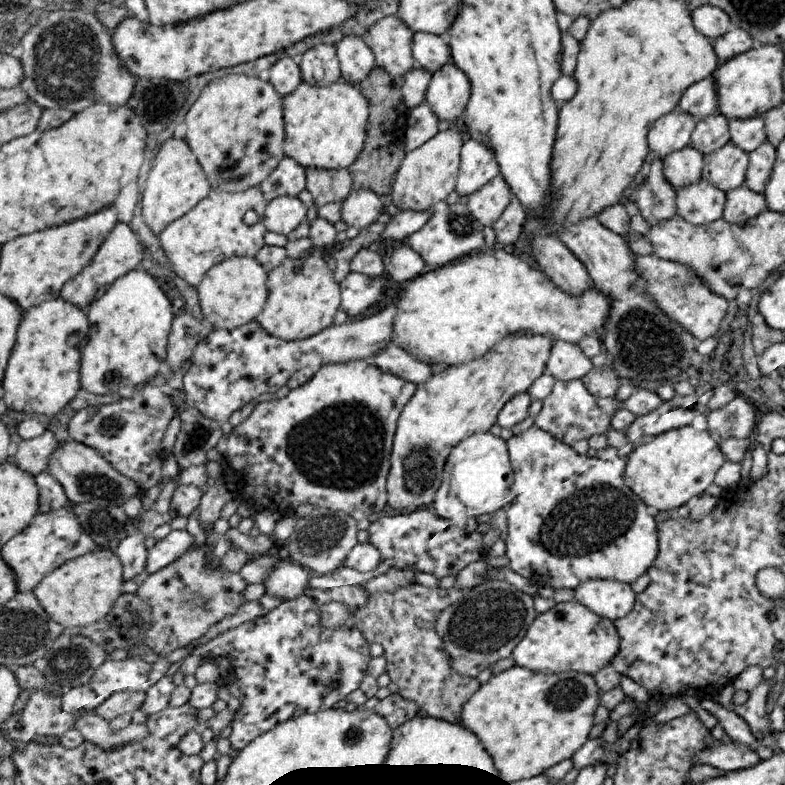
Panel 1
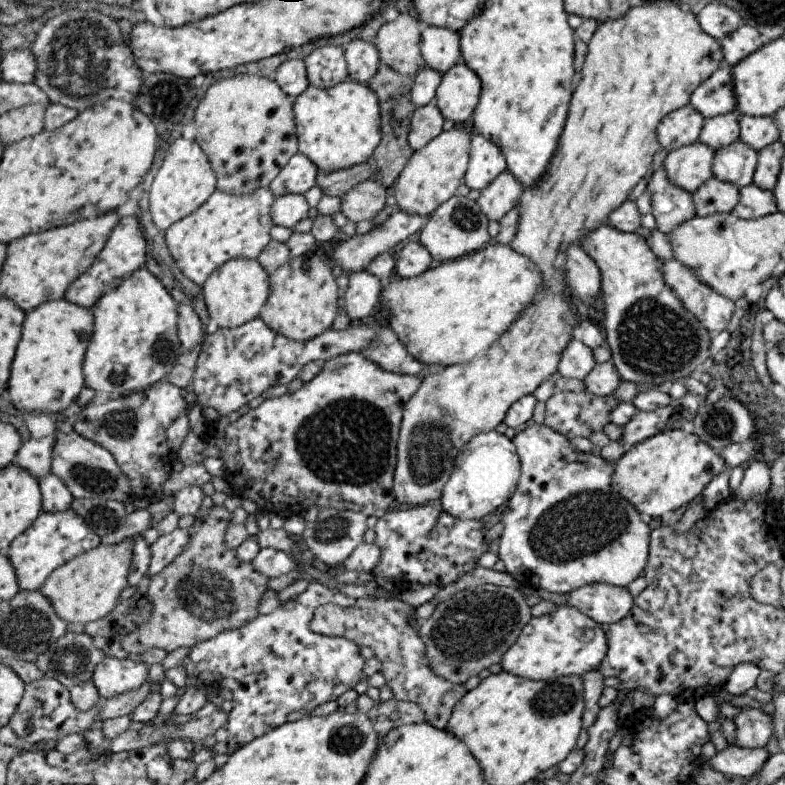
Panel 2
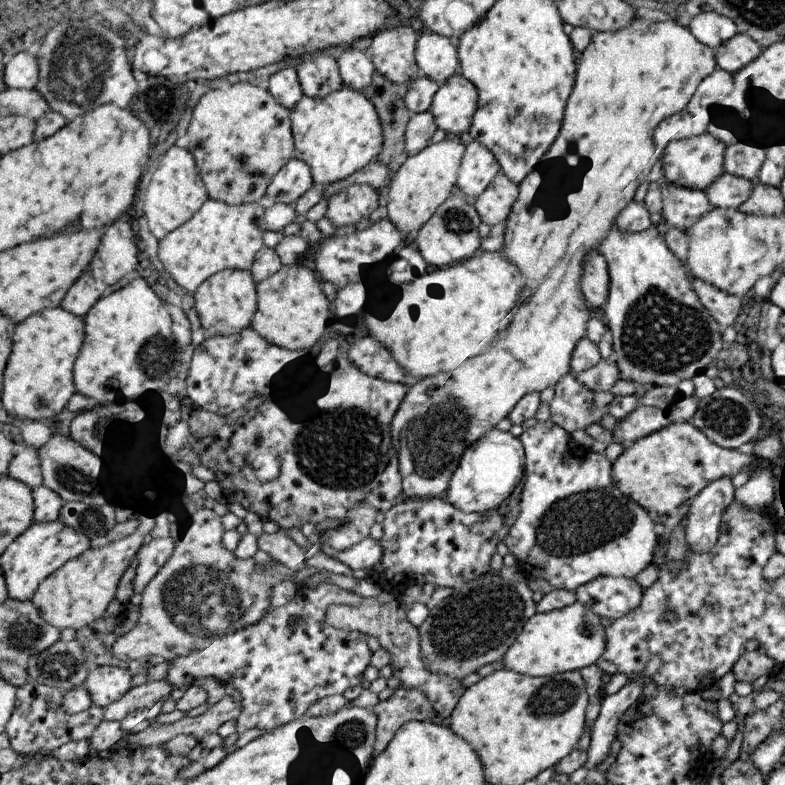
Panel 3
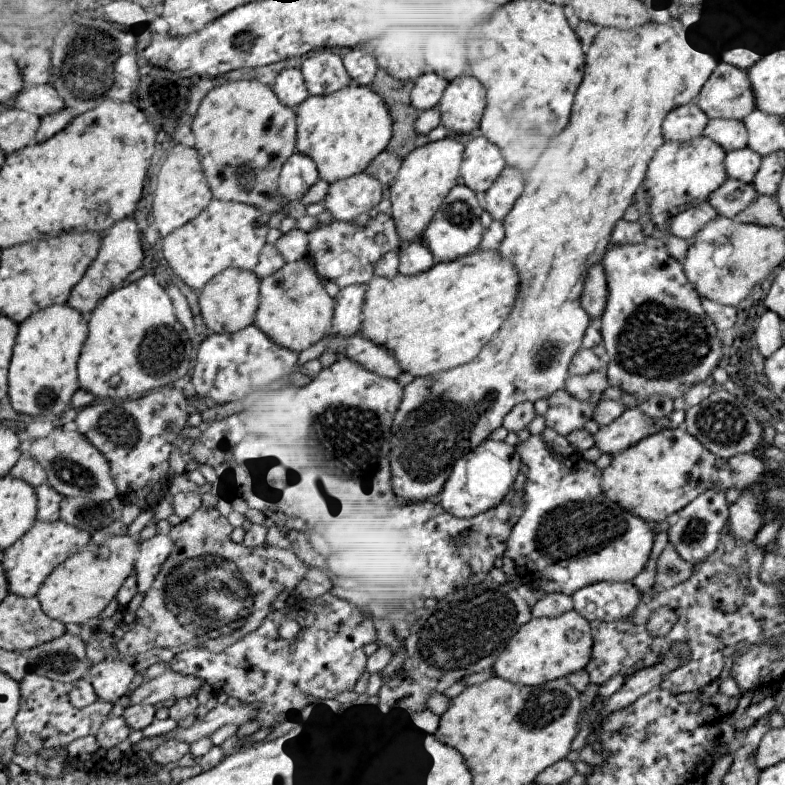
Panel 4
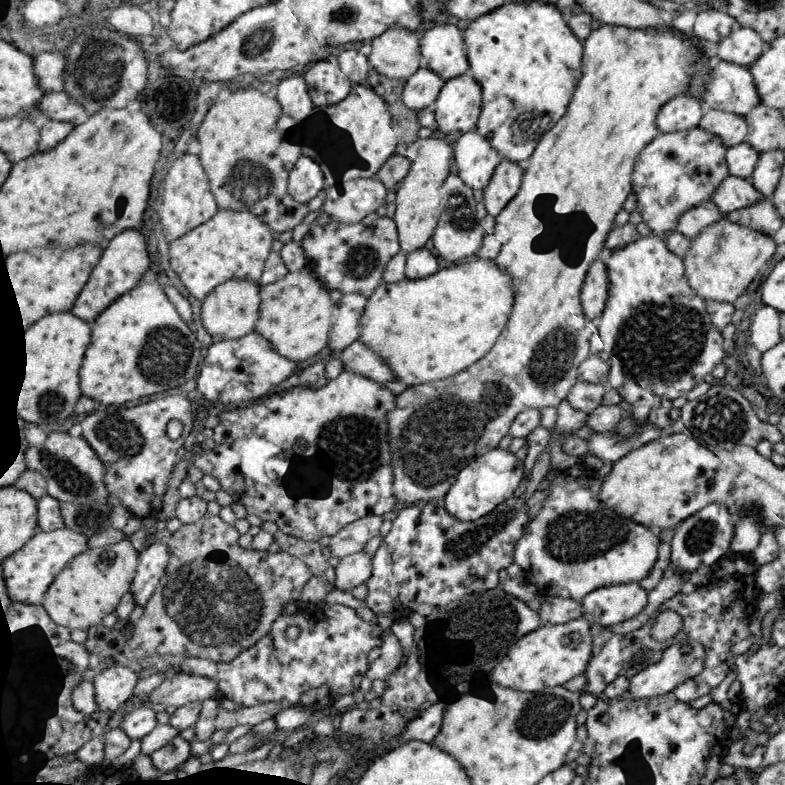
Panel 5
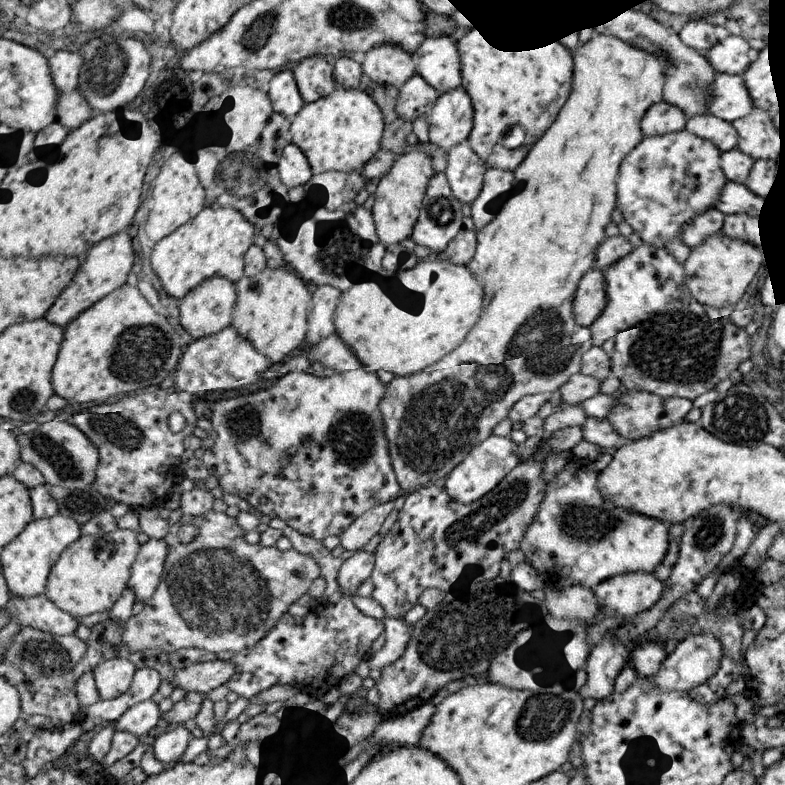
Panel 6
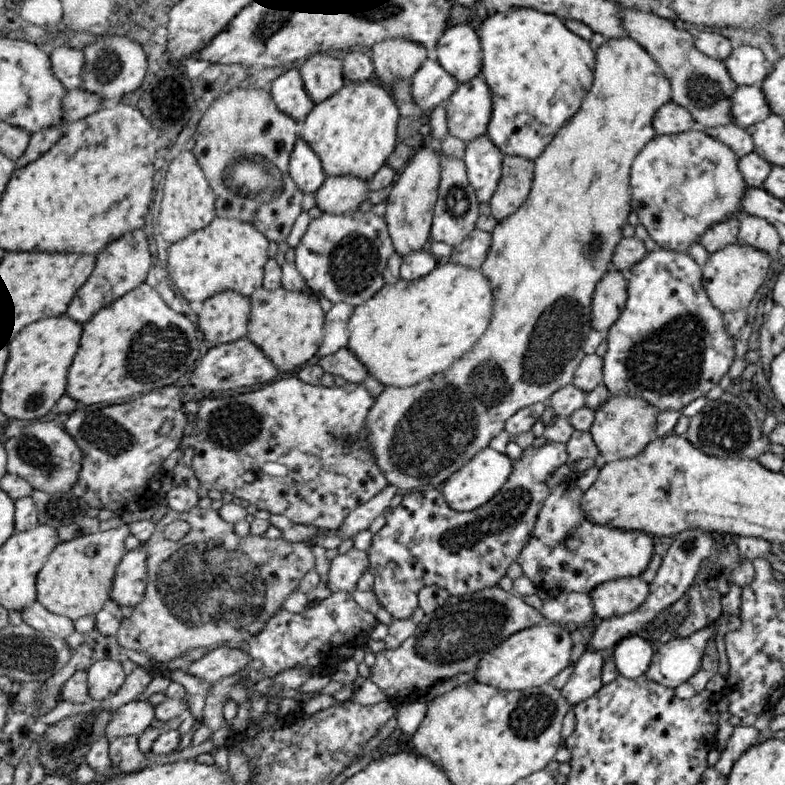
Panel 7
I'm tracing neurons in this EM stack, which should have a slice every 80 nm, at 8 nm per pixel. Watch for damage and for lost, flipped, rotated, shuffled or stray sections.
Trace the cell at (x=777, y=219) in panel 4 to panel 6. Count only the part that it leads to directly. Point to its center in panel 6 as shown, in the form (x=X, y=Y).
(x=743, y=228)

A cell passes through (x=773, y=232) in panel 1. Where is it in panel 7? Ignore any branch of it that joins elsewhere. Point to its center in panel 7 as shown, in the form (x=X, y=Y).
(x=732, y=276)

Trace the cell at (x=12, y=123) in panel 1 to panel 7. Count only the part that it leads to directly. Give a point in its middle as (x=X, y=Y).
(x=13, y=141)

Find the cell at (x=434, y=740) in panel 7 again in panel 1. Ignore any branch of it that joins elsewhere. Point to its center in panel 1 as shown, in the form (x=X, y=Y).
(x=530, y=721)

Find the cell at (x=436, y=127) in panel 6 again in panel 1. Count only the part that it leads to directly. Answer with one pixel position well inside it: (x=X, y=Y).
(x=451, y=92)

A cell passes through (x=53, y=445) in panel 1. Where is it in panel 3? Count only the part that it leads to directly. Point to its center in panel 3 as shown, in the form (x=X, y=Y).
(x=26, y=468)

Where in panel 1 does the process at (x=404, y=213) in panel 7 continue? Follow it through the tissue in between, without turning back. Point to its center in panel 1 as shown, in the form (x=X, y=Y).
(x=428, y=176)

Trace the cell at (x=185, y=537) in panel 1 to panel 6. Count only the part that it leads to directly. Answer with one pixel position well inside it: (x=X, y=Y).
(x=146, y=576)

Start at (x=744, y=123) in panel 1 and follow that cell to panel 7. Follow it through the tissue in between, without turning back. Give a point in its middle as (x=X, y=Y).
(x=771, y=141)

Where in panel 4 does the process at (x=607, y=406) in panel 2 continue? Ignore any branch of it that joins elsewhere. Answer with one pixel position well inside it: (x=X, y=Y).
(x=565, y=415)

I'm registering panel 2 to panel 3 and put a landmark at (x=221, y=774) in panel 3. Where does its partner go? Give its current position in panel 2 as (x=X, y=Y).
(x=215, y=780)

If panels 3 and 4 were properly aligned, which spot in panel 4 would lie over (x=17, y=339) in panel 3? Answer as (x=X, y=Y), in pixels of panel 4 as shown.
(x=23, y=333)

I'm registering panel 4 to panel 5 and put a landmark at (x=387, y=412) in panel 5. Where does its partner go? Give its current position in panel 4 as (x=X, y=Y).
(x=382, y=407)

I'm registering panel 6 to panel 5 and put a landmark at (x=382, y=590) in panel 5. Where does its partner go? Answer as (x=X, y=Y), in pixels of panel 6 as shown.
(x=386, y=581)

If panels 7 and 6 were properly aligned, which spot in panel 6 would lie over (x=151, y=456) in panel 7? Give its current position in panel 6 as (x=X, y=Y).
(x=164, y=455)

